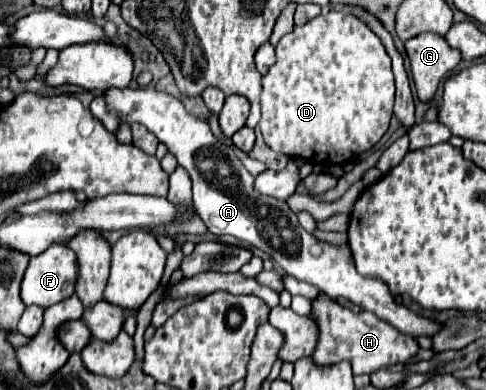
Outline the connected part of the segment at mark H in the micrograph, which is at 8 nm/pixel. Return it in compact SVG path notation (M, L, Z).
M325 294L313 300L313 314L319 326L319 340L311 358L317 366L331 366L349 360L353 374L371 374L381 366L403 364L411 360L419 350L419 344L413 336L401 334L397 328L377 318L373 312L355 314L349 308L339 306L335 300L329 300Z

